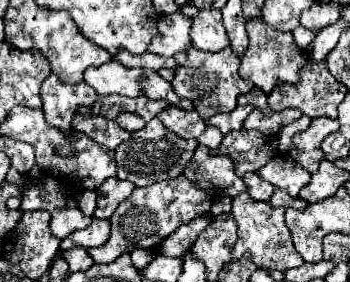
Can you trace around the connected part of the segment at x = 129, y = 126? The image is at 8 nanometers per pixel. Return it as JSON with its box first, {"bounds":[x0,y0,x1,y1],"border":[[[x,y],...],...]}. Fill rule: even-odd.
{"bounds":[115,113,145,133],"border":[[[121,113],[115,121],[119,123],[119,127],[123,127],[125,131],[131,131],[131,133],[133,133],[133,131],[139,131],[139,129],[145,127],[145,121],[143,121],[141,117],[131,115],[131,113]]]}

